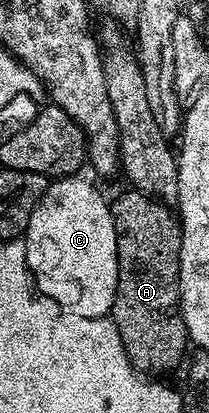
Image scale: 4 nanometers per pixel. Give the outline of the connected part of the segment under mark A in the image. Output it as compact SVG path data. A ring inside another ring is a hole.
M127 191L121 195L117 201L111 202L112 218L114 219L114 227L117 231L116 246L118 247L118 263L120 270L118 271L118 287L116 288L116 298L112 304L112 312L110 314L113 323L118 327L118 335L122 335L122 343L126 347L126 355L130 359L130 363L134 366L137 373L145 375L156 375L152 373L168 373L180 360L184 357L184 352L190 349L188 340L188 332L186 331L186 323L180 314L180 227L177 218L174 216L167 204L161 203L157 198L150 197L146 193L137 193L135 191Z

